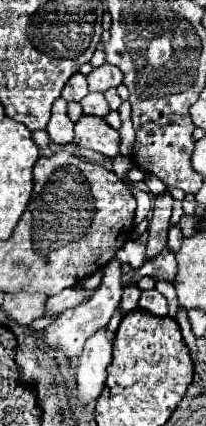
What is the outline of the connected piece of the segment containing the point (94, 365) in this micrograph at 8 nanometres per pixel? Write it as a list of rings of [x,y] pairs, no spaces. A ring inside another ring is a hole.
[[[102,328],[84,346],[84,352],[78,360],[78,374],[76,374],[76,384],[78,384],[78,406],[90,406],[104,390],[106,386],[106,368],[112,362],[112,342],[106,338],[108,330]]]

